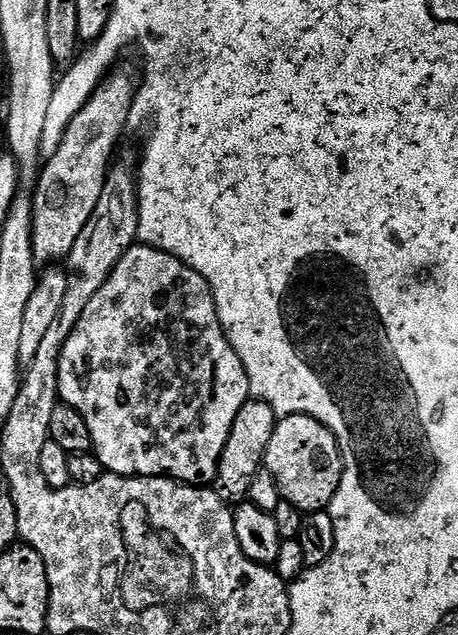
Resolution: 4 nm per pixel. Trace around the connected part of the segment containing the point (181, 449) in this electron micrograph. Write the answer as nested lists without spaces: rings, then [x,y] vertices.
[[[133,244],[124,253],[122,260],[110,272],[106,284],[94,292],[94,300],[86,304],[86,312],[78,320],[74,332],[60,349],[60,392],[59,401],[72,406],[82,416],[92,437],[92,447],[97,460],[109,474],[120,474],[123,478],[174,478],[189,486],[207,487],[215,483],[220,467],[220,457],[232,427],[232,421],[238,412],[250,400],[248,377],[242,360],[234,352],[224,333],[224,325],[216,311],[216,302],[212,299],[212,290],[208,281],[192,266],[187,266],[181,258],[147,244]]]

